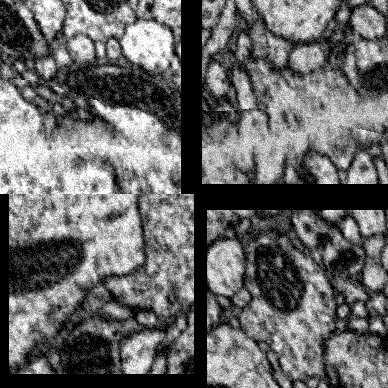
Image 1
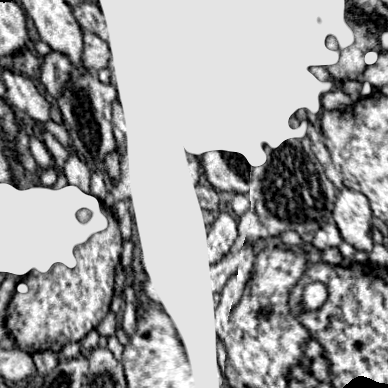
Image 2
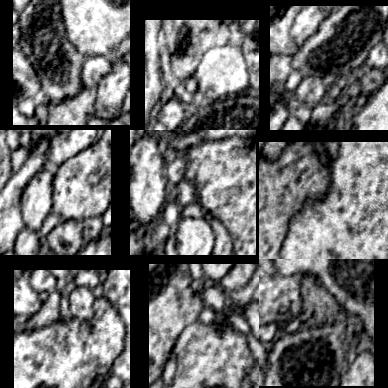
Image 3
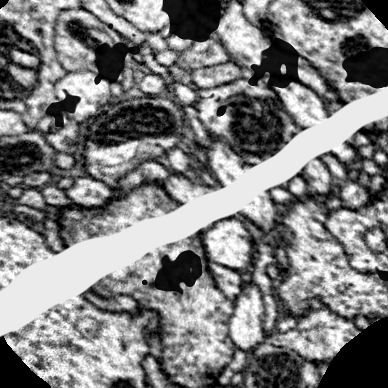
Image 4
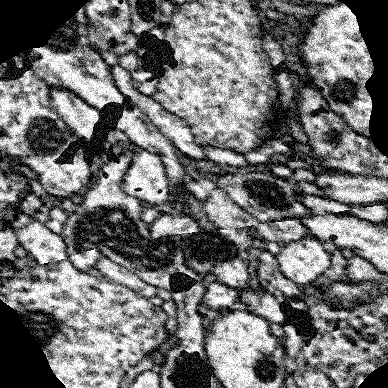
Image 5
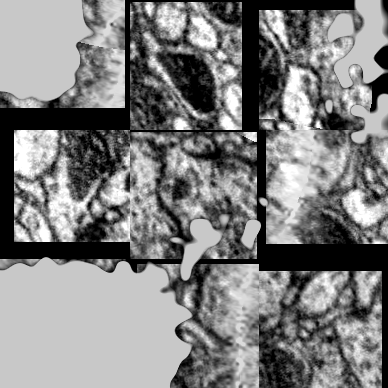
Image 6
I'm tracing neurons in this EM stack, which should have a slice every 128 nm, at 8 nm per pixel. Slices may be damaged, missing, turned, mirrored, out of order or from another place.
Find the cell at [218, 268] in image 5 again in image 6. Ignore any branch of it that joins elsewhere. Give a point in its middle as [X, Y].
[365, 213]

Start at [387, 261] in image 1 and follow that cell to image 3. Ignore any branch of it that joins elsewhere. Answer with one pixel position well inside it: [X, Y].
[6, 219]

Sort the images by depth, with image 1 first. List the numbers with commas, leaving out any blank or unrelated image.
1, 3, 4, 6, 2, 5

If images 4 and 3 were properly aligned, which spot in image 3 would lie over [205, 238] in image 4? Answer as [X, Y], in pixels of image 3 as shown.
[208, 217]

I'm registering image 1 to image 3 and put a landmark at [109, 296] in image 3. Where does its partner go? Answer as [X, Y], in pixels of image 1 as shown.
[325, 301]

